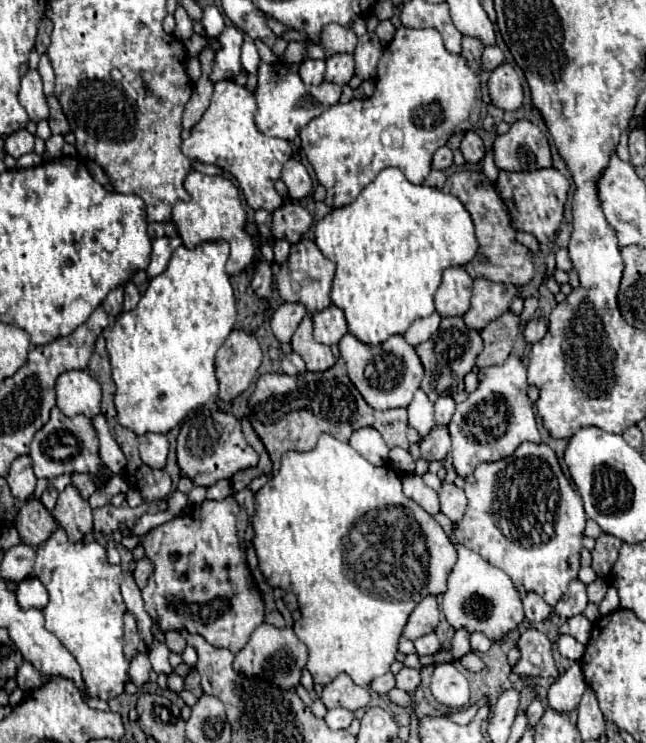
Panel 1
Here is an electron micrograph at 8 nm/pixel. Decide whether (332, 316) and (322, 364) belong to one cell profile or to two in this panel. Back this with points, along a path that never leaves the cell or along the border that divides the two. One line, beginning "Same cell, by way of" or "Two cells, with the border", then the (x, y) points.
Two cells, with the border (312, 314), (314, 323), (314, 338), (319, 343), (331, 347)

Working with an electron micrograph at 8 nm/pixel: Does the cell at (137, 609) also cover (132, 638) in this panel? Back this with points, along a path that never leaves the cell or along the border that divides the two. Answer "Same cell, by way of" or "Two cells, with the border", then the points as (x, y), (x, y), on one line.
Two cells, with the border (128, 610), (135, 616), (135, 619), (138, 623), (138, 630), (141, 632), (142, 638), (146, 640), (146, 644), (149, 646)

